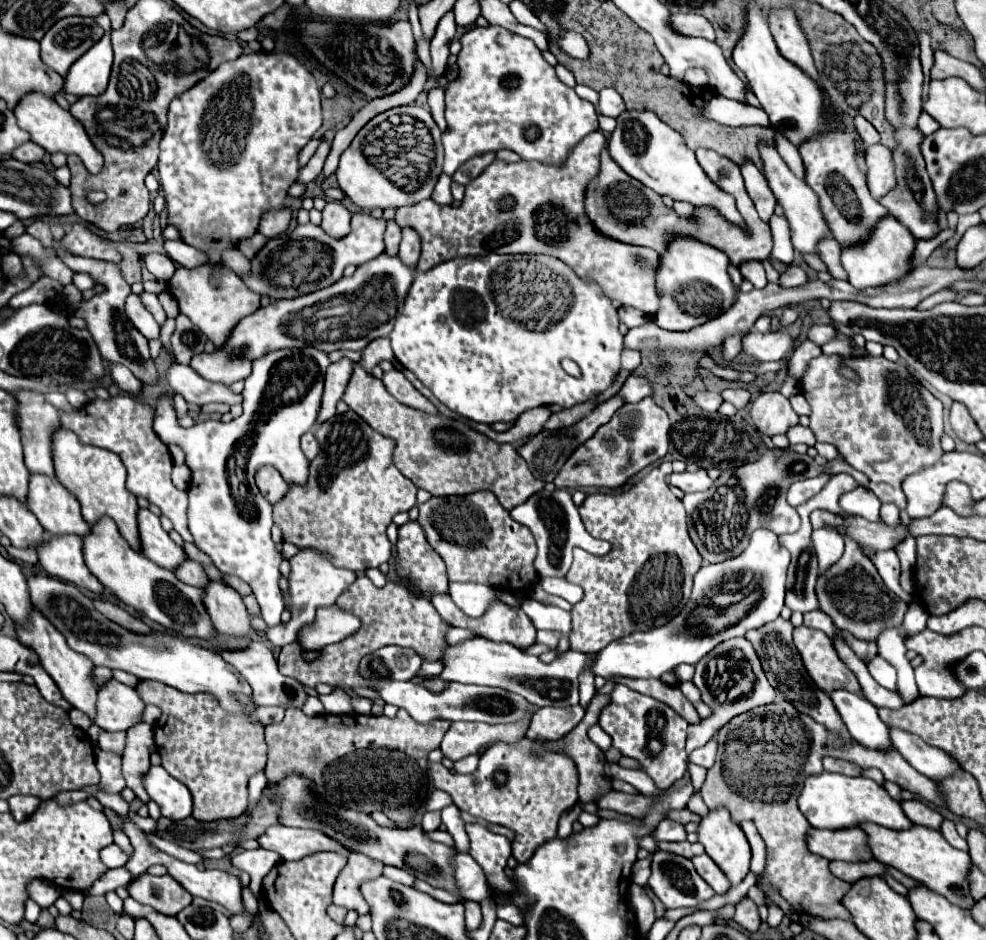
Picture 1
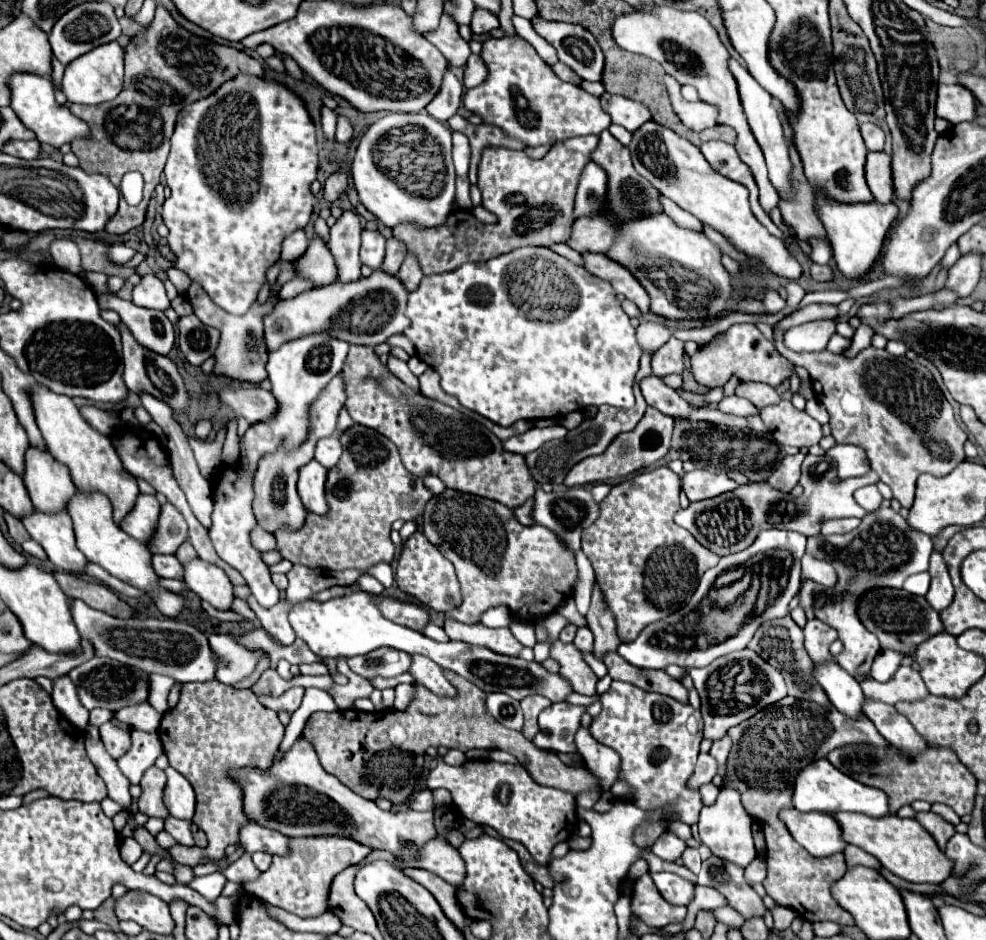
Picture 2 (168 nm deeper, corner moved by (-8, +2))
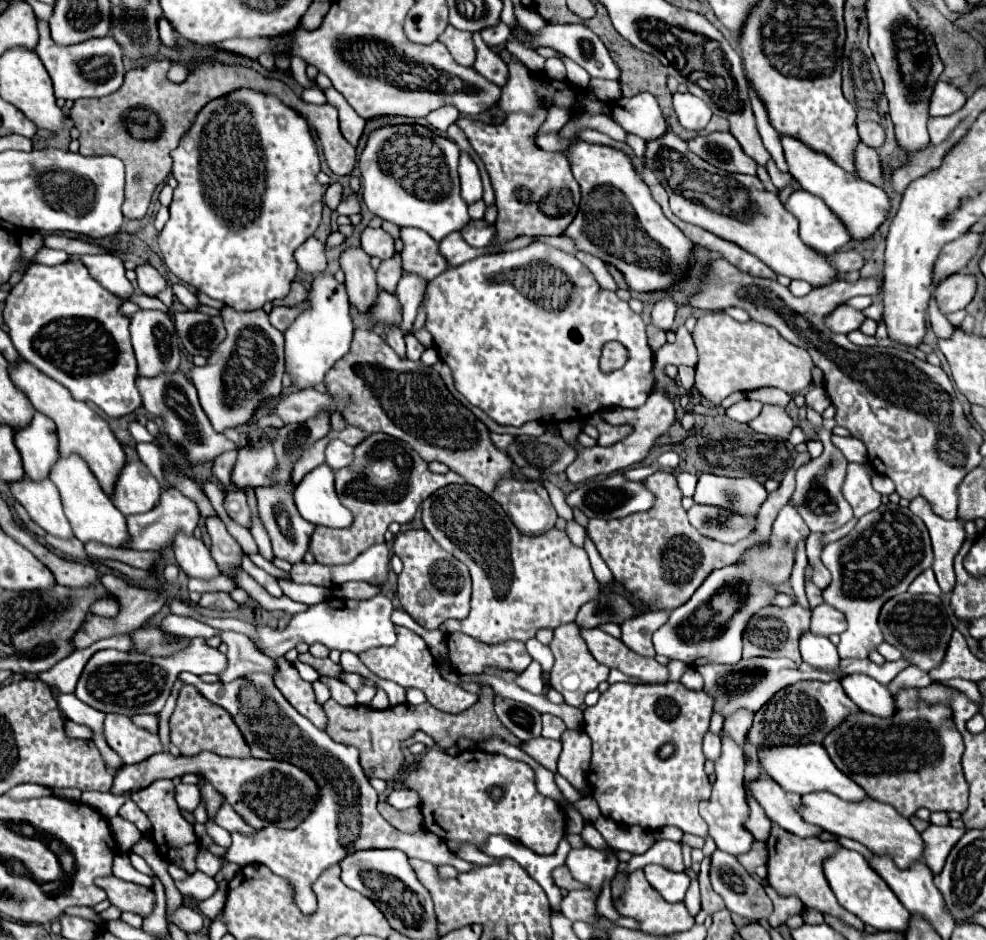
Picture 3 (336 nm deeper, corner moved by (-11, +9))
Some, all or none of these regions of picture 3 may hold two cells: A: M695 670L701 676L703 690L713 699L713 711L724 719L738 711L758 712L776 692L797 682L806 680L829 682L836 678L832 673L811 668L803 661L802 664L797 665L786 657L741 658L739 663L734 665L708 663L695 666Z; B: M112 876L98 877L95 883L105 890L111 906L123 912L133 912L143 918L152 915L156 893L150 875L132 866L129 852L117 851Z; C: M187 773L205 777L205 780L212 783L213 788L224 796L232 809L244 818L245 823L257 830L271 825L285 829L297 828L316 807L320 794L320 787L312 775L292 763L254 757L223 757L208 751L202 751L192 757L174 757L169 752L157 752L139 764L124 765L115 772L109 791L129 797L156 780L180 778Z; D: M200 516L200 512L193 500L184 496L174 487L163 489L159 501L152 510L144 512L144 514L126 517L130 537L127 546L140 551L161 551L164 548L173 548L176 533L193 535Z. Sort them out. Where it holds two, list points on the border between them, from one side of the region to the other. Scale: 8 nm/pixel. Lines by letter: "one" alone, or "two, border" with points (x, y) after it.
A: one
B: two, border (113, 874), (115, 877), (125, 881), (151, 887)
C: one
D: one

